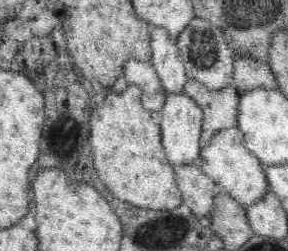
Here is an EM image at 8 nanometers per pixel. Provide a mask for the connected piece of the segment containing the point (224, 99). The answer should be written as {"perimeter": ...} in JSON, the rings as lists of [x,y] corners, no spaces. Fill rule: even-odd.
{"perimeter":[[[188,79],[183,93],[198,102],[201,111],[204,111],[204,127],[208,127],[212,119],[214,119],[214,125],[218,123],[218,127],[236,125],[239,91],[233,84],[218,91],[209,91],[197,80]]]}

